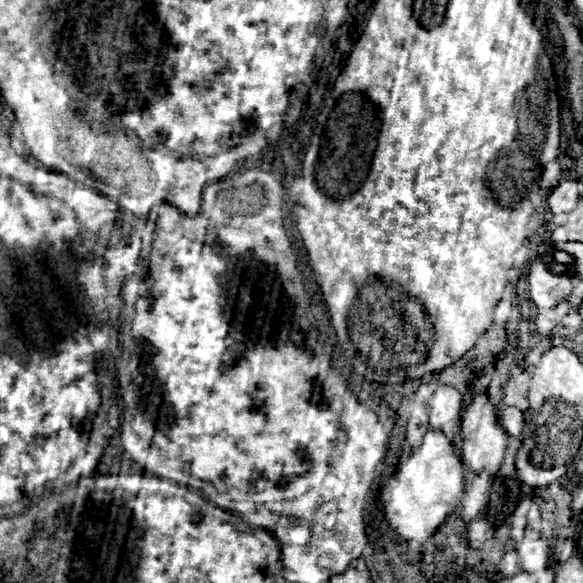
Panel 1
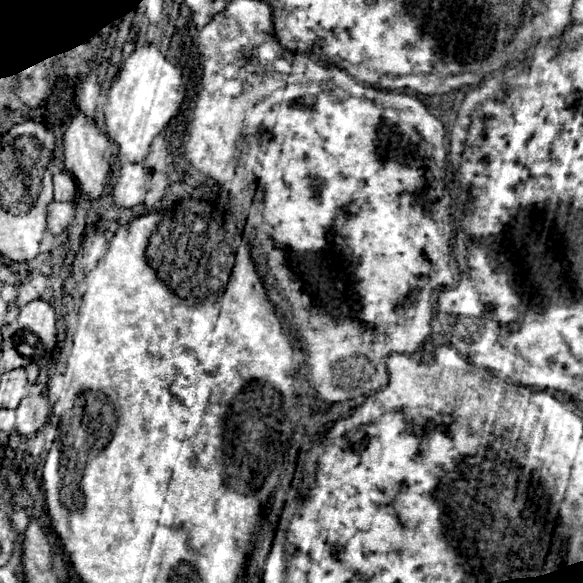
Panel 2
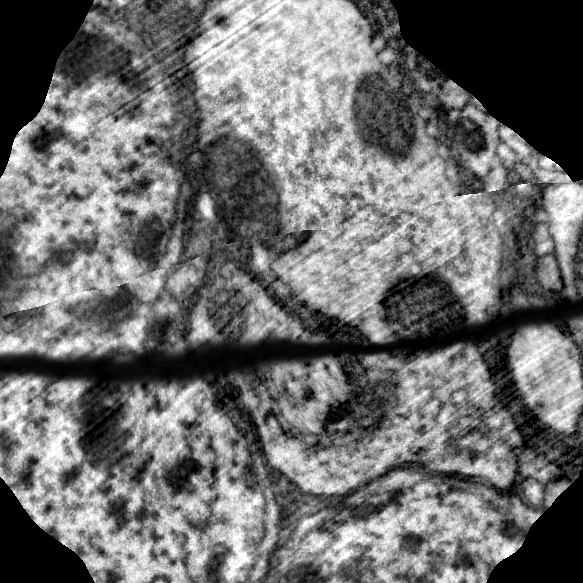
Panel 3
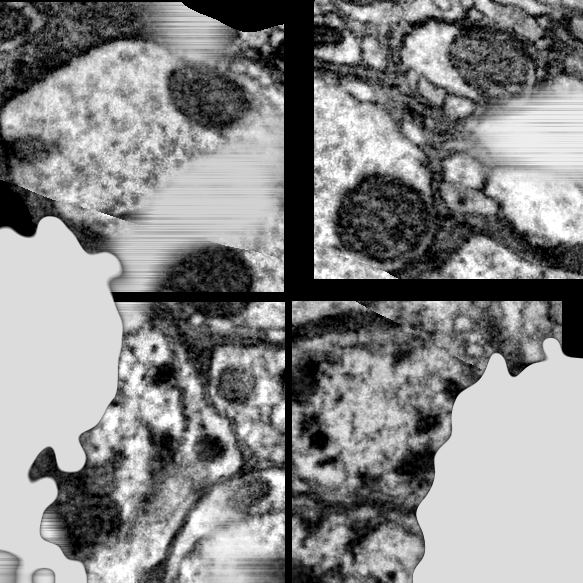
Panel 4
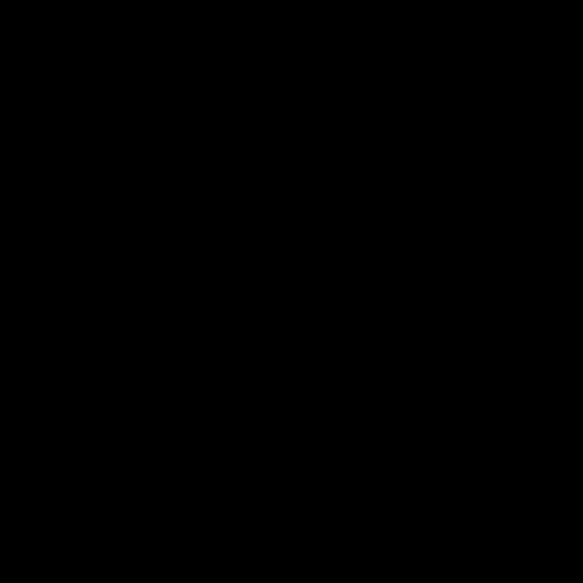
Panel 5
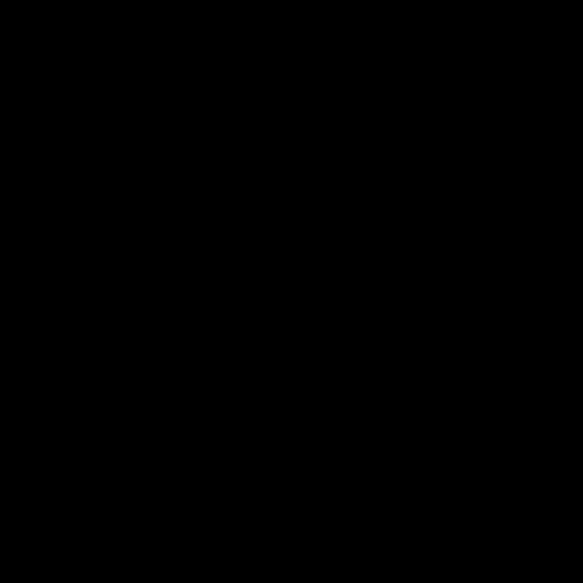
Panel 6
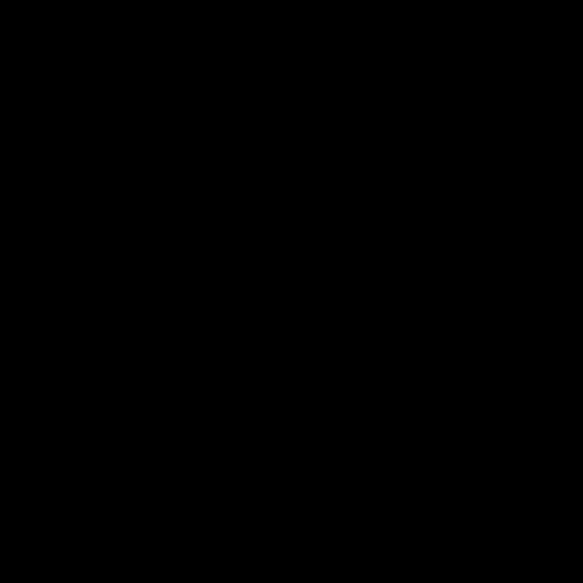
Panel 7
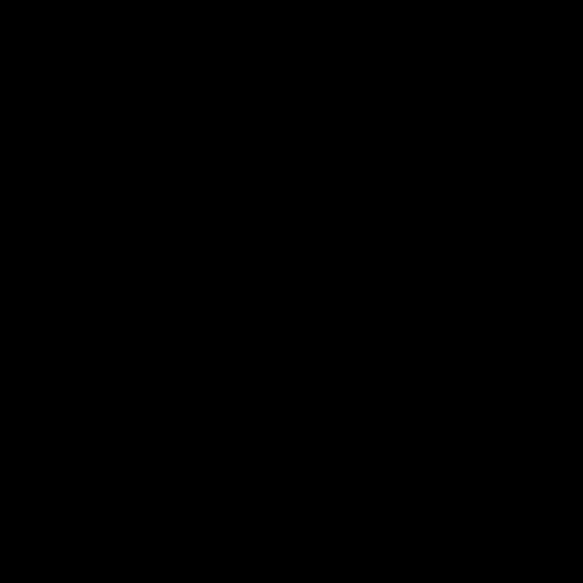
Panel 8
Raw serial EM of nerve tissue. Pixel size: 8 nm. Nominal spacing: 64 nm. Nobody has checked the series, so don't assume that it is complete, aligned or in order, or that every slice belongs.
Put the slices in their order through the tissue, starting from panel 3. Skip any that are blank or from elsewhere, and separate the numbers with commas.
3, 4, 2, 1

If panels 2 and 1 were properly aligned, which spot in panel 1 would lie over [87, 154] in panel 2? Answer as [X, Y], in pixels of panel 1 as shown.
[480, 449]

